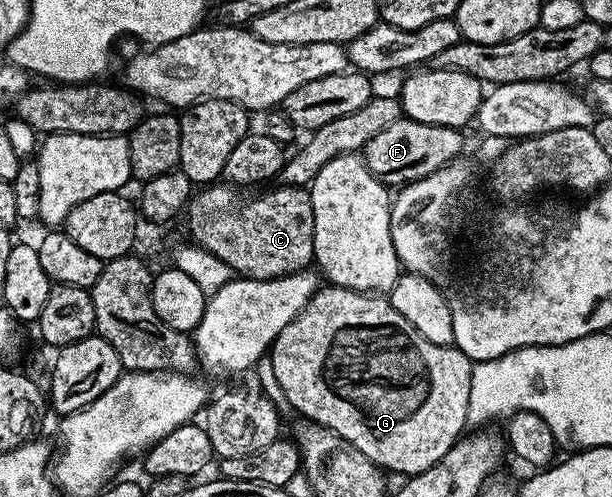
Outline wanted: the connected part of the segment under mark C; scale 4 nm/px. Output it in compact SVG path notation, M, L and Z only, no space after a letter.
M278 185L278 190L269 190L266 194L261 194L258 198L249 198L246 202L241 202L241 198L236 189L224 188L225 190L213 190L217 188L205 188L205 190L196 195L190 201L187 207L187 215L189 214L189 230L193 233L192 241L203 247L207 252L211 252L215 256L219 256L219 260L223 260L223 264L227 264L238 275L247 278L281 278L284 274L296 274L298 270L306 269L313 262L313 209L311 208L311 200L309 199L309 191L305 188L295 186Z

